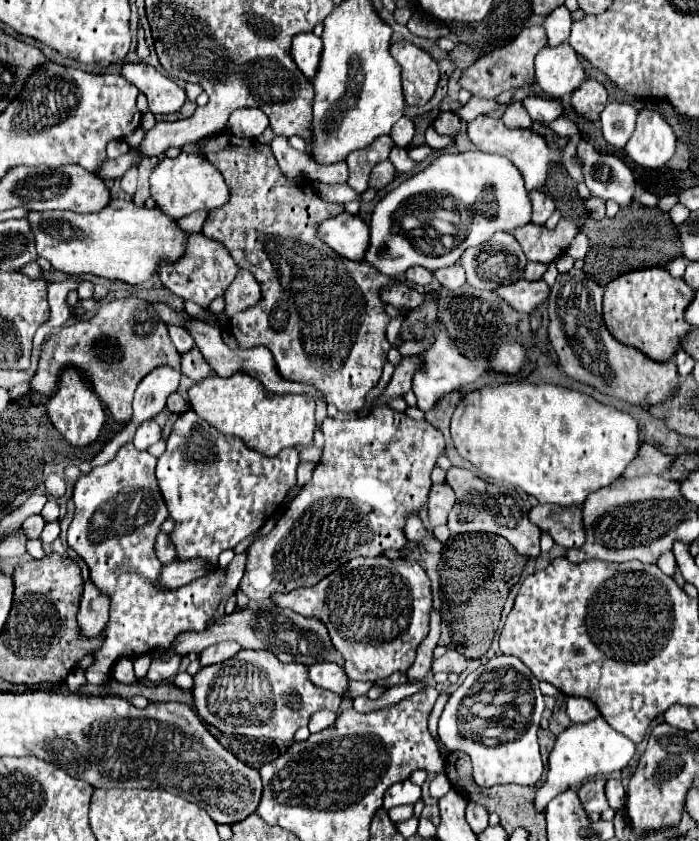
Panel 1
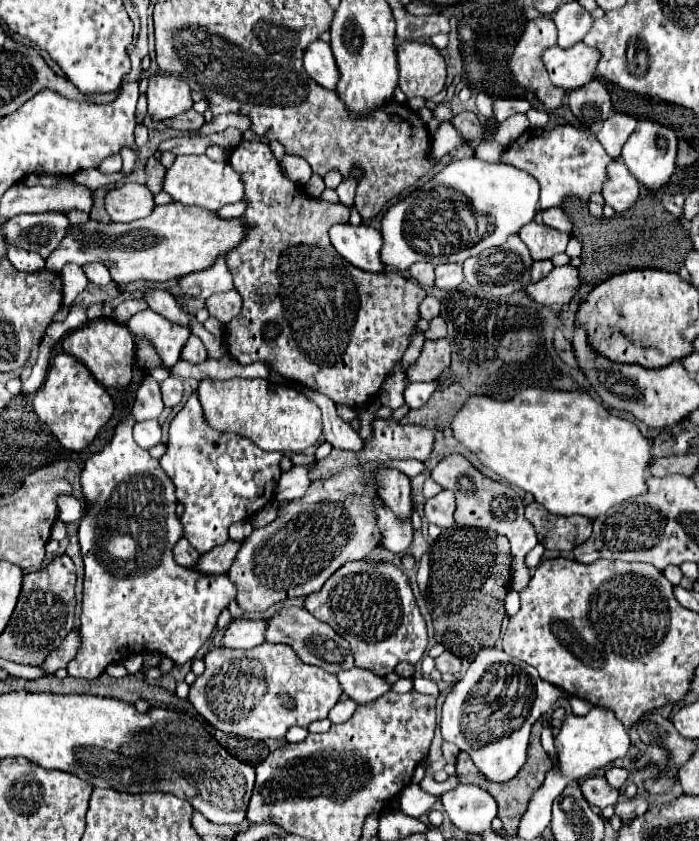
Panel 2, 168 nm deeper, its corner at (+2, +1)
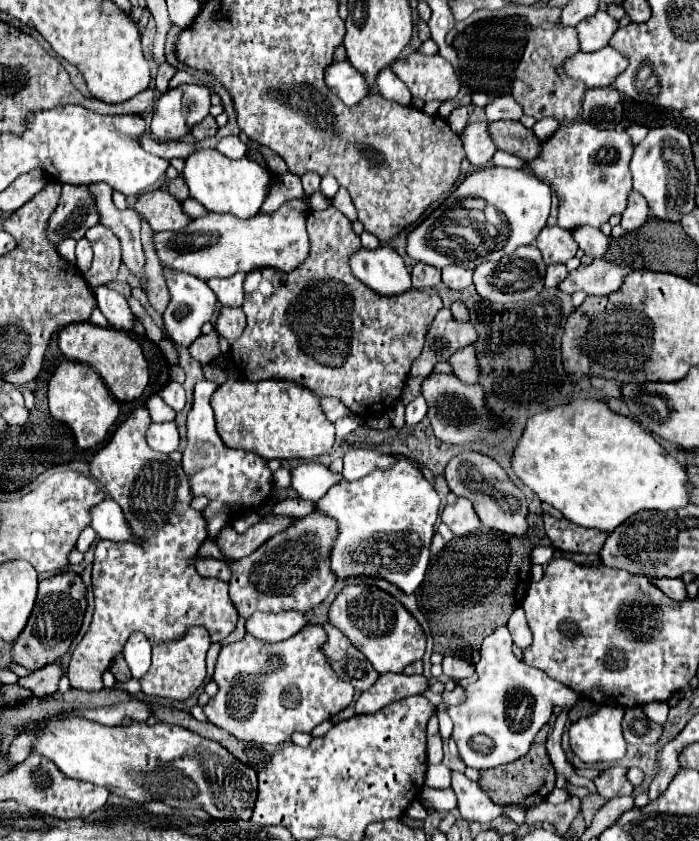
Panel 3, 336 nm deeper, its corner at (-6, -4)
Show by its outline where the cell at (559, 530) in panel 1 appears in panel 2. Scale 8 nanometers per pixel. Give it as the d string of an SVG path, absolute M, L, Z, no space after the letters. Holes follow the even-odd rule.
M533 501L525 509L525 517L535 527L539 543L549 551L573 551L575 545L591 537L591 521L583 519L583 515L551 515L543 505Z

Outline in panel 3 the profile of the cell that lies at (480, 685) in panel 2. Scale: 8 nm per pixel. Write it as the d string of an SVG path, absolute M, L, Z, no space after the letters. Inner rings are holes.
M507 626L497 628L481 644L481 660L475 666L479 680L469 684L467 698L459 706L449 708L453 720L453 740L465 766L475 770L497 768L527 754L535 734L549 722L553 706L573 706L577 694L551 680L545 672L527 666L513 654L513 642Z

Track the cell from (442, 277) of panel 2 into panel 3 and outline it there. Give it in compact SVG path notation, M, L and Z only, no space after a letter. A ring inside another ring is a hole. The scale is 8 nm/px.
M447 266L443 268L443 284L451 290L465 290L467 286L473 284L473 270L463 270L457 266Z

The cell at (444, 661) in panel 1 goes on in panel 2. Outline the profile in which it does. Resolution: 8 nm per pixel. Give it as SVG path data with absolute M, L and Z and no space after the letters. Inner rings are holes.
M445 651L443 655L439 655L439 657L435 659L435 669L441 671L441 673L459 673L459 669L461 669L461 659L455 657L453 653Z

